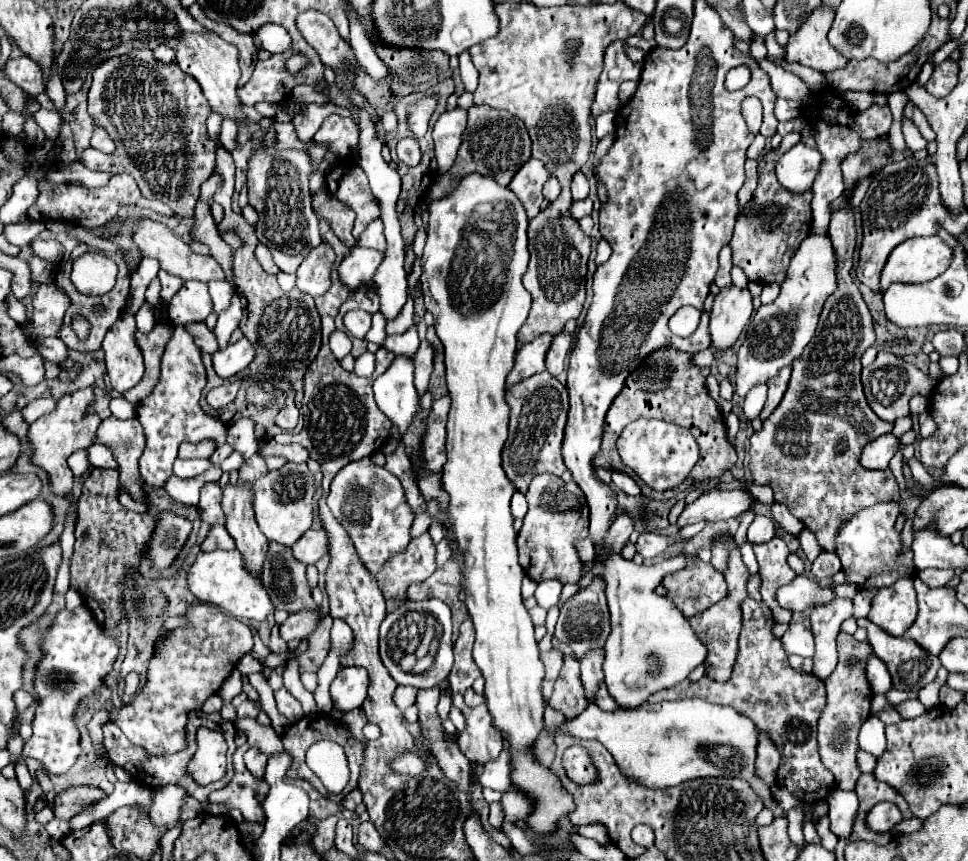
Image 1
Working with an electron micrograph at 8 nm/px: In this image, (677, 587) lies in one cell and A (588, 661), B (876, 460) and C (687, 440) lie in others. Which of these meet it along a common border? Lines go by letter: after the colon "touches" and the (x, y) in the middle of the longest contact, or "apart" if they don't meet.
A: apart
B: apart
C: apart

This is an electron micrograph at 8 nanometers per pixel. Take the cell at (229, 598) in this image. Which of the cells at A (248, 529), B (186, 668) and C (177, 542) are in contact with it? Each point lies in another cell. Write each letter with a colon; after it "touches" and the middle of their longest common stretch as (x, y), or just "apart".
A: touches (244, 563)
B: touches (224, 612)
C: apart

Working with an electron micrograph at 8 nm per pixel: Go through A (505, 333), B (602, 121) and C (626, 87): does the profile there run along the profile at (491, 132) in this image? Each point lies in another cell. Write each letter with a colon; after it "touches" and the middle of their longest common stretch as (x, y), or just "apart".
A: touches (465, 178)
B: apart
C: apart

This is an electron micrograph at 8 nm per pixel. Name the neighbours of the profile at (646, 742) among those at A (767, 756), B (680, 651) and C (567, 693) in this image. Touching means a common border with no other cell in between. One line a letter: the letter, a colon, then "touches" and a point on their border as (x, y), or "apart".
A: touches (755, 760)
B: touches (634, 707)
C: touches (578, 713)

